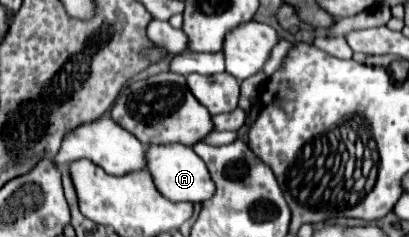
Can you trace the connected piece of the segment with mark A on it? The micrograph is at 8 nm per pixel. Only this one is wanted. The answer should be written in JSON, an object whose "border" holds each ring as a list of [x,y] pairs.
{"border":[[[182,144],[168,146],[148,146],[148,172],[154,176],[160,194],[174,202],[204,202],[214,196],[216,184],[212,184],[206,164],[196,156],[196,152]]]}

